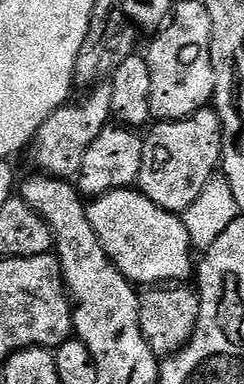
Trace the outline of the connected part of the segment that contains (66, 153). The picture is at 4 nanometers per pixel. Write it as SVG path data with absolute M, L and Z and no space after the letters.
M109 84L98 85L86 93L82 102L60 106L50 114L35 135L37 162L46 175L66 180L76 177L83 164L83 156L98 138L99 133L110 125L113 112L113 88Z

